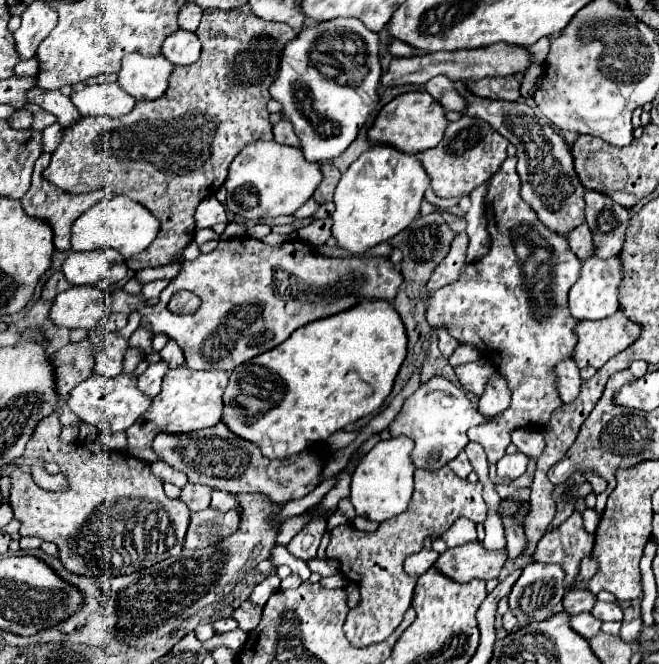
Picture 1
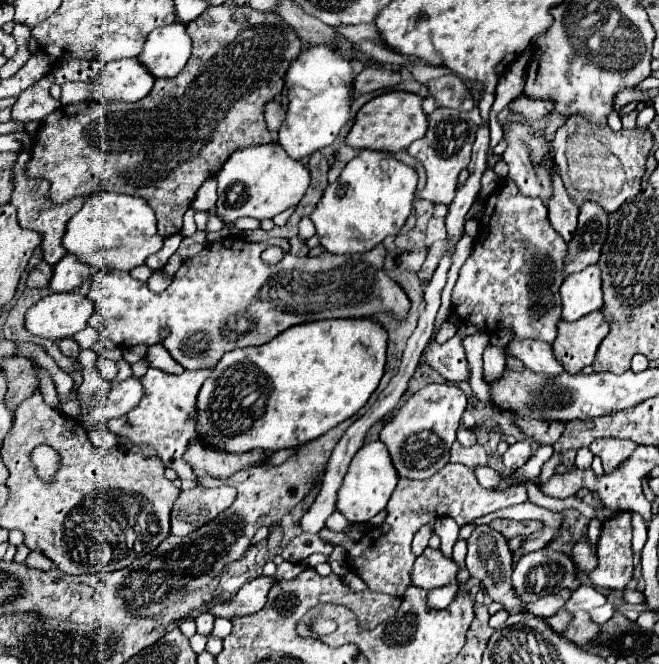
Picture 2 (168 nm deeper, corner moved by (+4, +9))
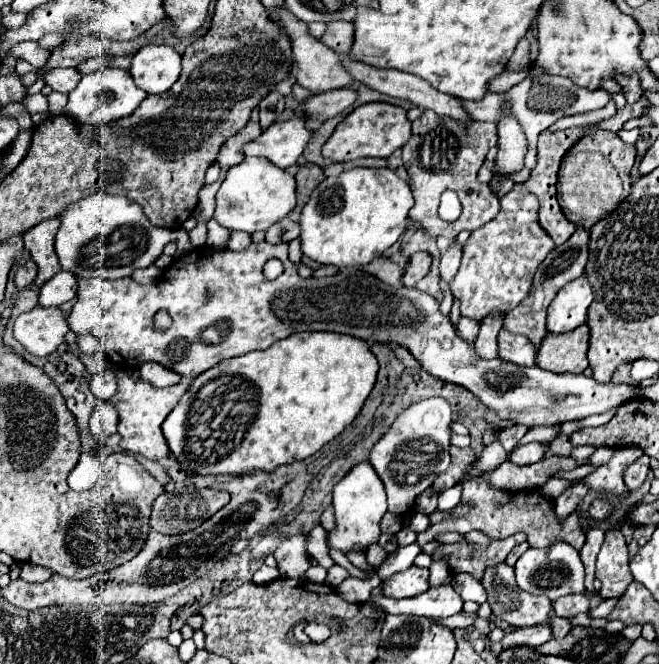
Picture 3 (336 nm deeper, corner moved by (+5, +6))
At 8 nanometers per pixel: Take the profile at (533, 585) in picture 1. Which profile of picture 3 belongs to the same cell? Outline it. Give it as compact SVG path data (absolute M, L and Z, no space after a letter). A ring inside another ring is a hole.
M557 543L547 549L527 549L515 563L515 577L517 577L517 585L523 591L529 591L533 595L545 595L551 601L571 595L573 591L577 593L585 591L585 585L583 585L585 569L583 569L581 557L577 549L573 549L567 543Z

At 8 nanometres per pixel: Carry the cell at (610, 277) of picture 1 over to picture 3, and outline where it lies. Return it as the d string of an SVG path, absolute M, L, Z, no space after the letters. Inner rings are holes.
M579 277L567 283L547 309L547 331L567 333L587 321L587 309L593 303L595 293L587 277Z

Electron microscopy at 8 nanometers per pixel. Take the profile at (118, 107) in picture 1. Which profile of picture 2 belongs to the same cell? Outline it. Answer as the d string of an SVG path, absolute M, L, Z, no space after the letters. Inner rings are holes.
M66 82L62 84L62 104L78 104L86 100L90 86L86 82Z

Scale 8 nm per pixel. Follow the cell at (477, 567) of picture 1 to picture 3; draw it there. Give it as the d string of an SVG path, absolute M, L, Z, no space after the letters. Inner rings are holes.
M411 565L409 569L393 575L383 583L383 593L387 597L403 599L403 597L415 597L429 589L429 569Z

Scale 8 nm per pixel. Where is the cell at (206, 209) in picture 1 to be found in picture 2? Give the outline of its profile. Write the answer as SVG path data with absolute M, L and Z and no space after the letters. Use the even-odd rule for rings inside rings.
M188 208L188 212L184 214L184 226L180 230L182 236L192 236L196 232L196 222L194 222L194 210Z

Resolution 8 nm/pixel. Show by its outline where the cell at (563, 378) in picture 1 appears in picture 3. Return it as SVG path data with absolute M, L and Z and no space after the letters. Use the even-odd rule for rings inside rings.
M507 331L499 333L499 357L503 361L535 367L537 365L537 347L525 335L513 335Z

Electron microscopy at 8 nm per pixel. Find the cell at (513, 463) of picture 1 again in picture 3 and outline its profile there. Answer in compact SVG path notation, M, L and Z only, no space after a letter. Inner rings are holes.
M527 443L527 445L513 449L509 453L509 461L515 465L531 465L531 463L541 461L543 455L545 455L545 451L543 451L541 443Z

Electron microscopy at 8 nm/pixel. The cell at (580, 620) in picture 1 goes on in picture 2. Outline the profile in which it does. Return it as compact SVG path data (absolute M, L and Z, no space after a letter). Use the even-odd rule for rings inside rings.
M560 610L560 612L556 612L554 616L550 616L546 622L548 622L548 626L554 630L554 632L558 632L558 634L562 634L564 630L566 630L566 626L570 624L570 614L566 612L566 610Z

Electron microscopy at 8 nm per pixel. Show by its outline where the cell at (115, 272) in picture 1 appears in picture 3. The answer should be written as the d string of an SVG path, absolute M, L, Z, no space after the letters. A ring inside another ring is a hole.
M59 271L47 283L43 283L39 293L41 307L59 307L73 299L77 293L77 277L71 271Z

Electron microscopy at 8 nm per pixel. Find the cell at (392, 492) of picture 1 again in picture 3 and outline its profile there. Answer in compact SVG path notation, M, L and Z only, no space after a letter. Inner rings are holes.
M369 461L357 463L335 487L333 487L333 509L335 509L335 523L337 529L329 533L329 547L351 551L351 549L365 549L371 543L379 541L379 521L387 513L387 499L383 481L371 467Z

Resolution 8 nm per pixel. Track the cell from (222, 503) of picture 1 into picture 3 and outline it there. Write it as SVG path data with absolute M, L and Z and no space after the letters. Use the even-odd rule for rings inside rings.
M119 373L119 391L117 395L111 397L111 403L115 403L119 411L119 435L123 437L121 441L123 449L131 453L139 453L151 461L161 461L169 457L171 449L163 439L161 423L171 413L171 409L179 403L179 399L187 393L187 387L189 387L189 381L181 381L177 385L159 389L149 381L143 381L143 379L131 381L125 373Z

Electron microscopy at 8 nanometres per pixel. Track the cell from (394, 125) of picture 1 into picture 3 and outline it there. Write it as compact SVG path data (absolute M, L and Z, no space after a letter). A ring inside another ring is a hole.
M365 103L353 109L329 137L323 147L323 155L333 161L353 161L357 157L389 157L395 149L401 149L411 139L411 121L405 109L391 103Z

